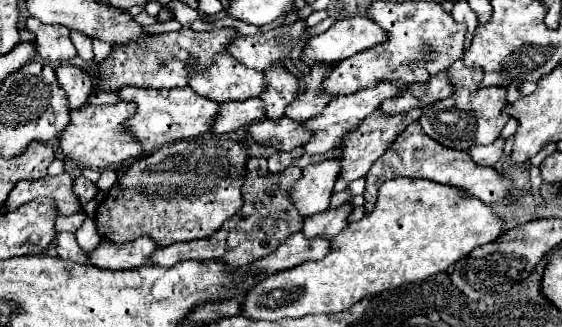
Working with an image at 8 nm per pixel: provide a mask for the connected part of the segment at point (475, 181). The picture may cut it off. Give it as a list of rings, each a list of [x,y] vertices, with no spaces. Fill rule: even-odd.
[[[418,121],[410,123],[398,137],[396,141],[384,151],[384,155],[372,165],[372,169],[368,171],[366,175],[366,213],[370,213],[374,209],[374,203],[376,203],[376,185],[384,183],[386,179],[392,179],[392,177],[422,177],[422,179],[430,179],[430,181],[436,181],[436,183],[442,183],[442,185],[450,185],[450,187],[458,187],[474,197],[478,197],[480,201],[484,203],[494,203],[494,201],[502,201],[506,197],[514,197],[514,191],[512,191],[512,183],[504,177],[500,177],[492,167],[480,167],[476,163],[472,163],[470,155],[466,151],[456,151],[456,149],[448,149],[440,143],[436,143],[434,139],[430,139],[428,135],[424,135],[422,127]]]

